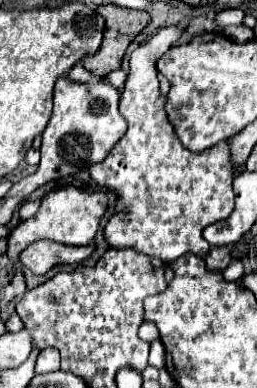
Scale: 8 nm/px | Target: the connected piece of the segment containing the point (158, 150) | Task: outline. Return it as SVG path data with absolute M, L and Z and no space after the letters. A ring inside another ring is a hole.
M165 26L133 50L129 80L119 102L121 116L127 120L129 130L103 162L89 168L95 184L113 188L119 194L117 214L105 228L109 246L133 246L135 250L163 262L173 262L187 252L205 254L209 244L203 240L203 230L209 224L225 220L235 206L229 144L219 142L195 156L179 142L167 120L163 108L165 98L159 96L155 64L157 56L161 56L159 46L173 46L179 38L181 32L175 26Z

